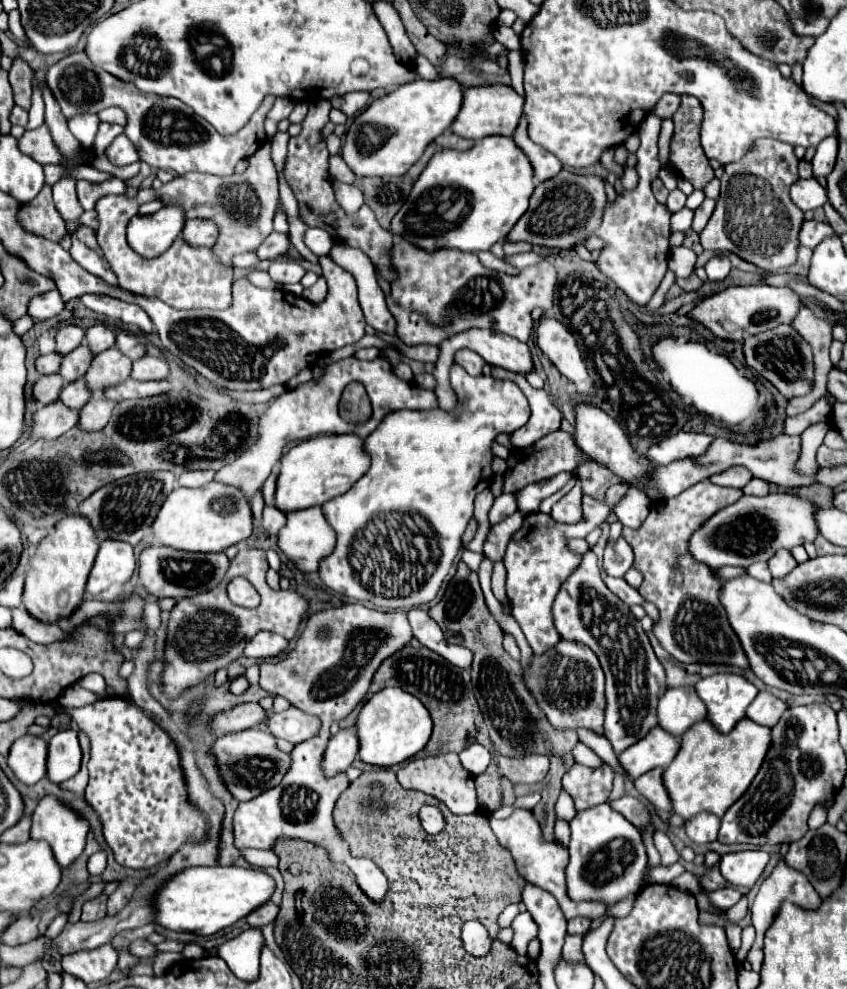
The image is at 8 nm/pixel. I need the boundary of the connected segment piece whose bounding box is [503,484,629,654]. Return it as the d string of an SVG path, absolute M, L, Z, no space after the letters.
M615 484L605 492L605 500L583 496L583 518L577 524L557 522L551 514L543 512L527 514L523 518L523 526L511 536L507 544L507 554L503 558L503 564L507 568L507 594L513 606L511 614L519 622L535 654L545 654L561 640L561 634L557 634L557 628L553 626L553 602L557 598L561 582L565 582L565 578L569 578L569 574L577 570L583 558L581 554L569 550L567 540L585 538L593 528L603 524L613 512L615 504L627 494L627 490L629 486Z

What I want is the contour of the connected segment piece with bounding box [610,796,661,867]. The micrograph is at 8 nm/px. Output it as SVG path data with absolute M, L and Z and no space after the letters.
M624 796L611 801L610 805L614 810L625 816L629 822L641 831L648 855L648 864L650 864L651 867L661 865L660 854L653 843L652 836L655 828L651 823L649 809L647 809L638 799L629 796Z

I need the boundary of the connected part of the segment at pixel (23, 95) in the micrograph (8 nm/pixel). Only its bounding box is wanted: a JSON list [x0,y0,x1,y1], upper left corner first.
[9,58,33,110]

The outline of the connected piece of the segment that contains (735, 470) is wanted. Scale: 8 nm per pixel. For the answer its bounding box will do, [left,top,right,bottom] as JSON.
[709,466,751,488]

